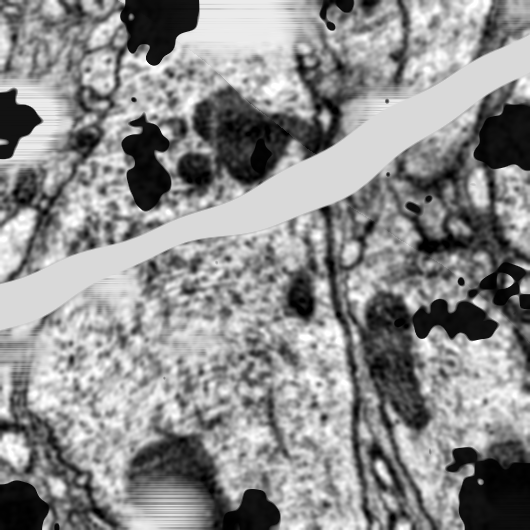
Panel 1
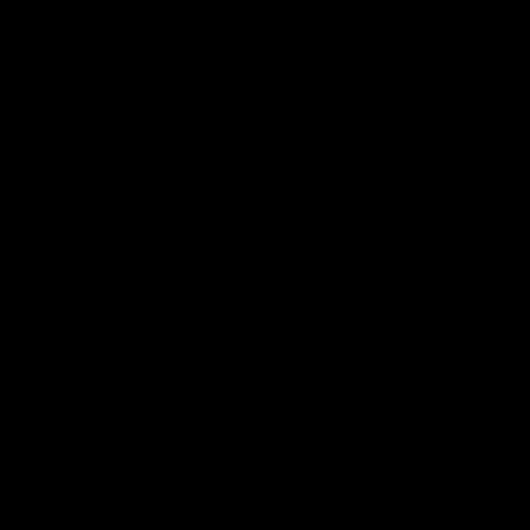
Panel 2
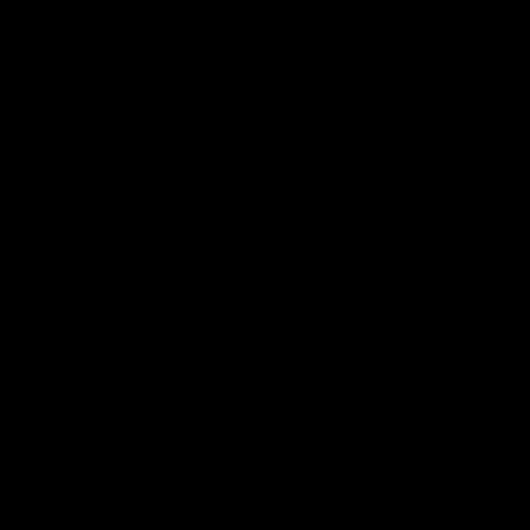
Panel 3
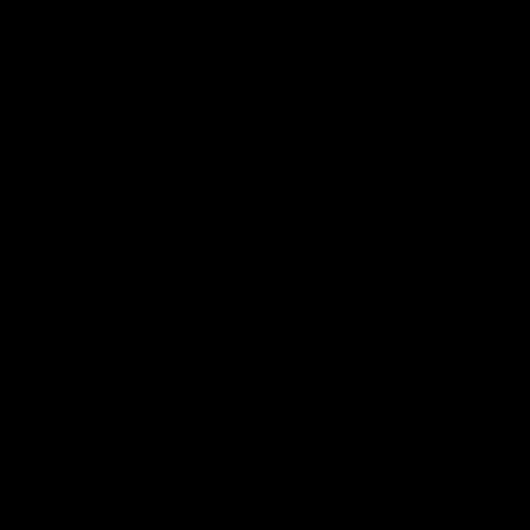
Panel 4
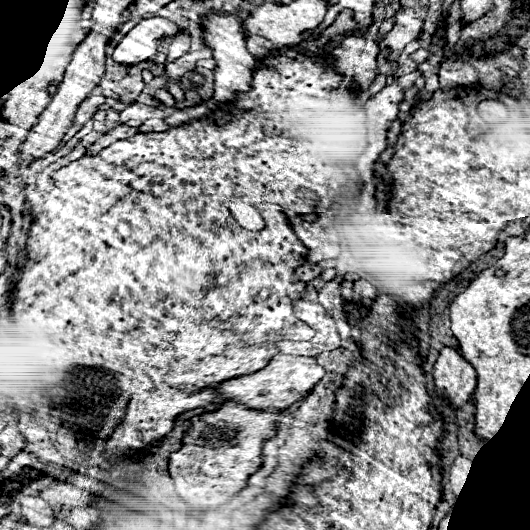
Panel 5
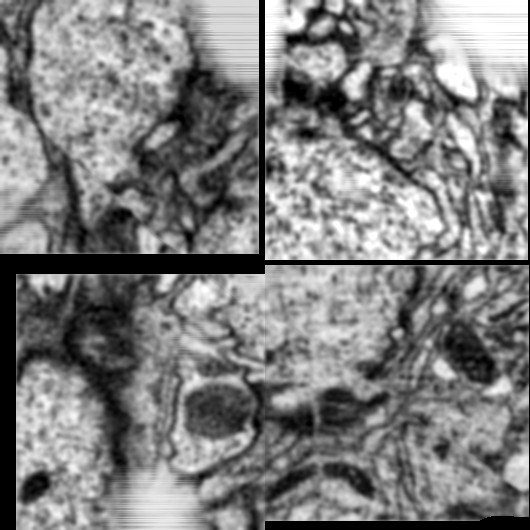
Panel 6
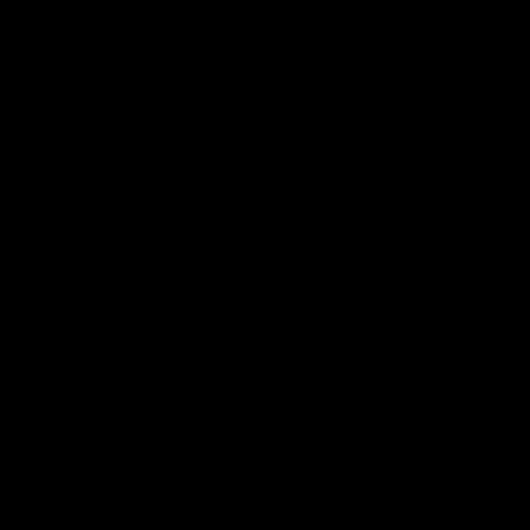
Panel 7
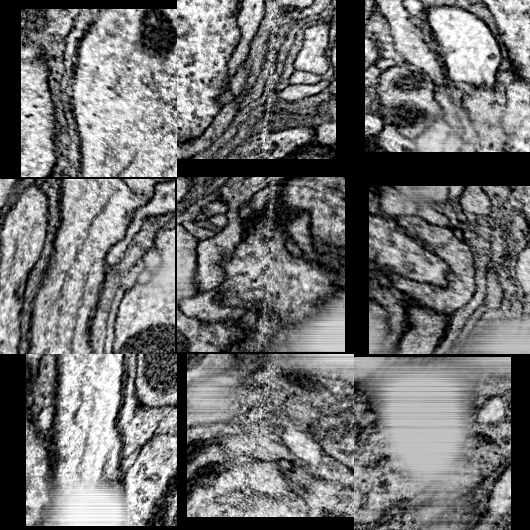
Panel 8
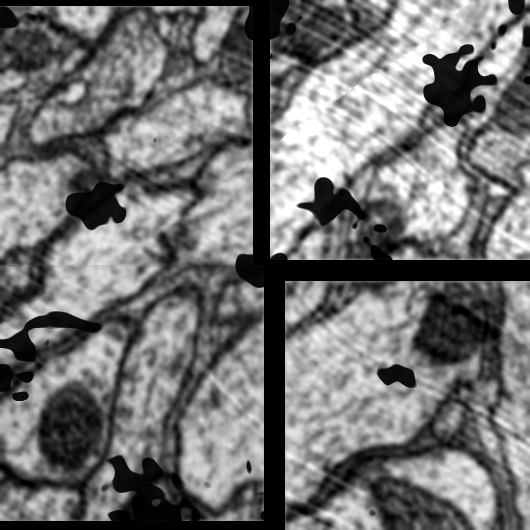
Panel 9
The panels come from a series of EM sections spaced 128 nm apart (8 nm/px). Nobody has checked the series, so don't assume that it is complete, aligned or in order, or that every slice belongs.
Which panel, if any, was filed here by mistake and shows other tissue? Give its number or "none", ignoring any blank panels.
9

